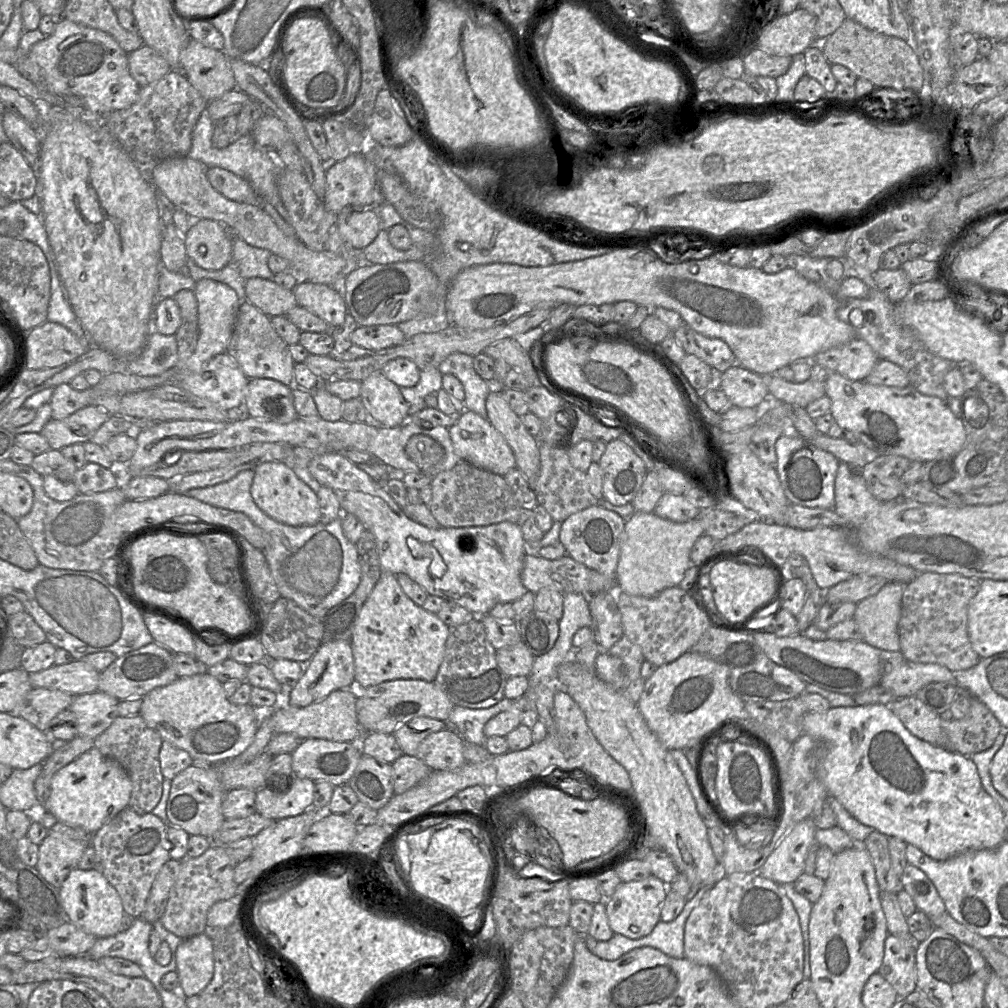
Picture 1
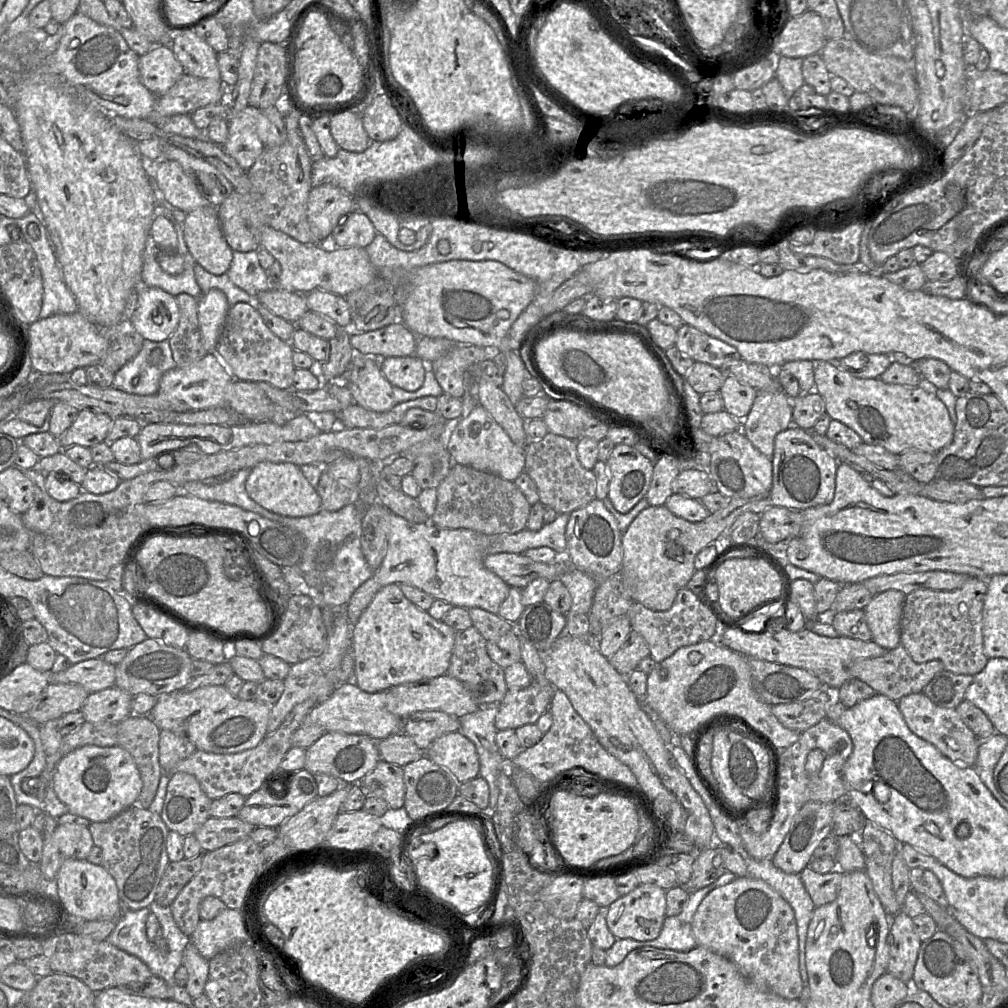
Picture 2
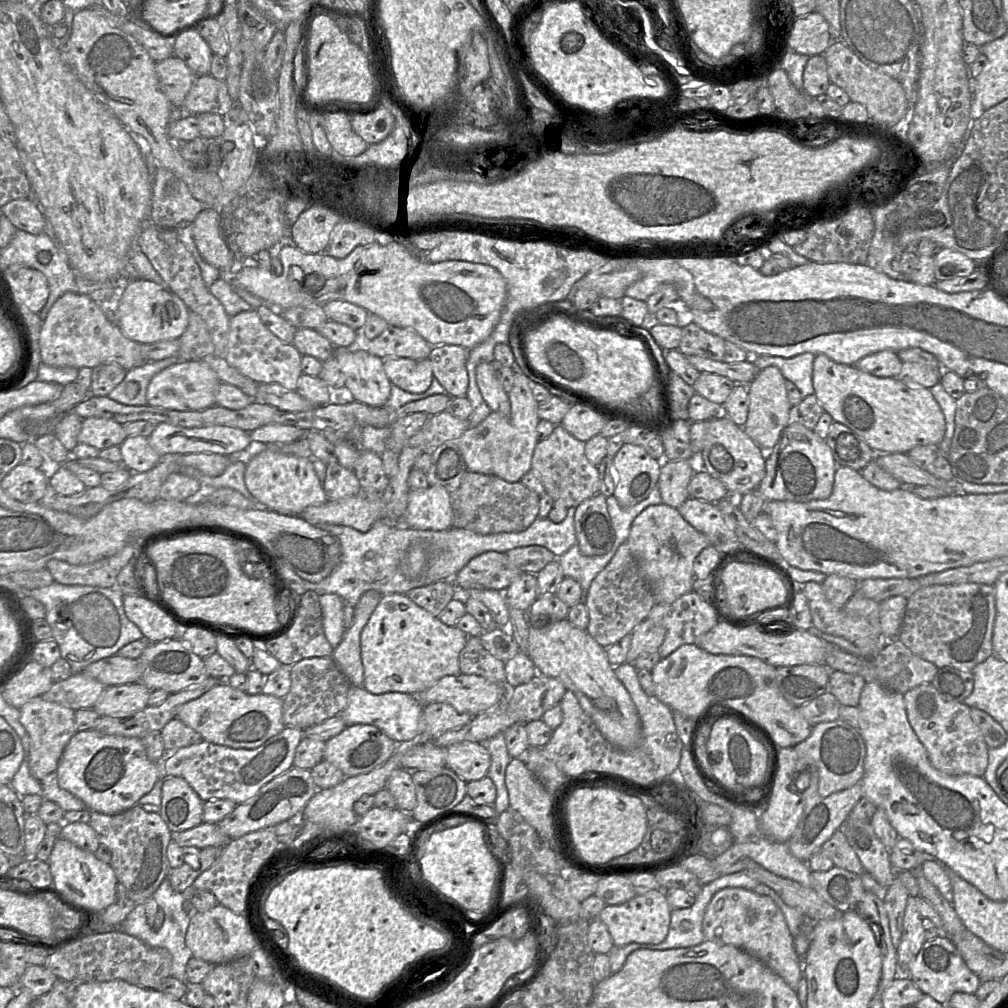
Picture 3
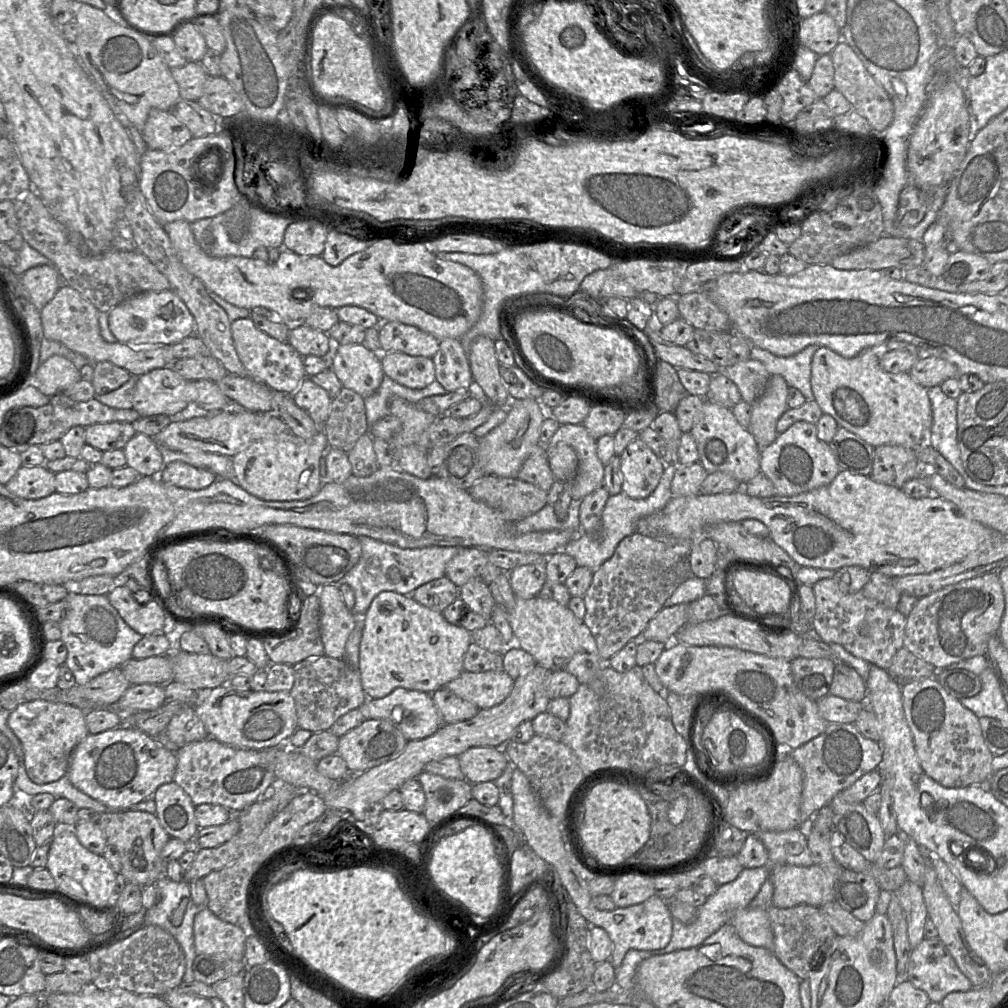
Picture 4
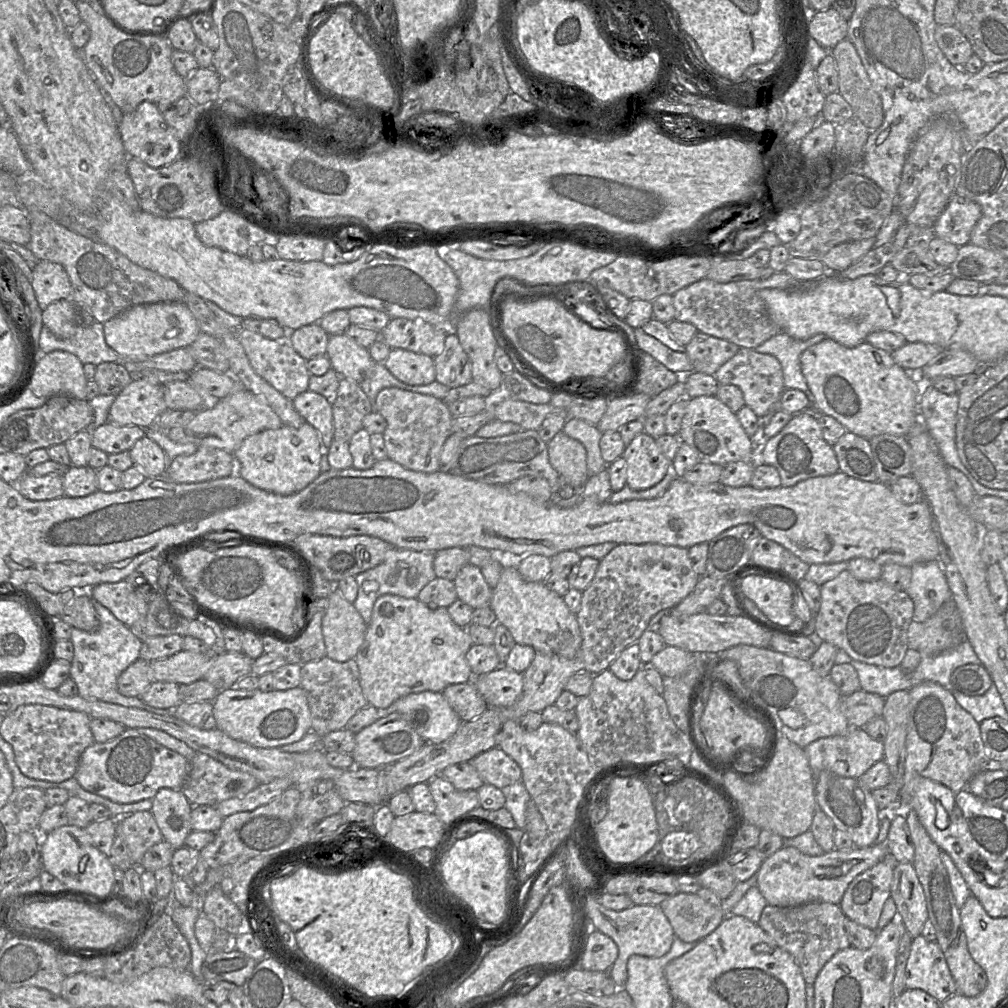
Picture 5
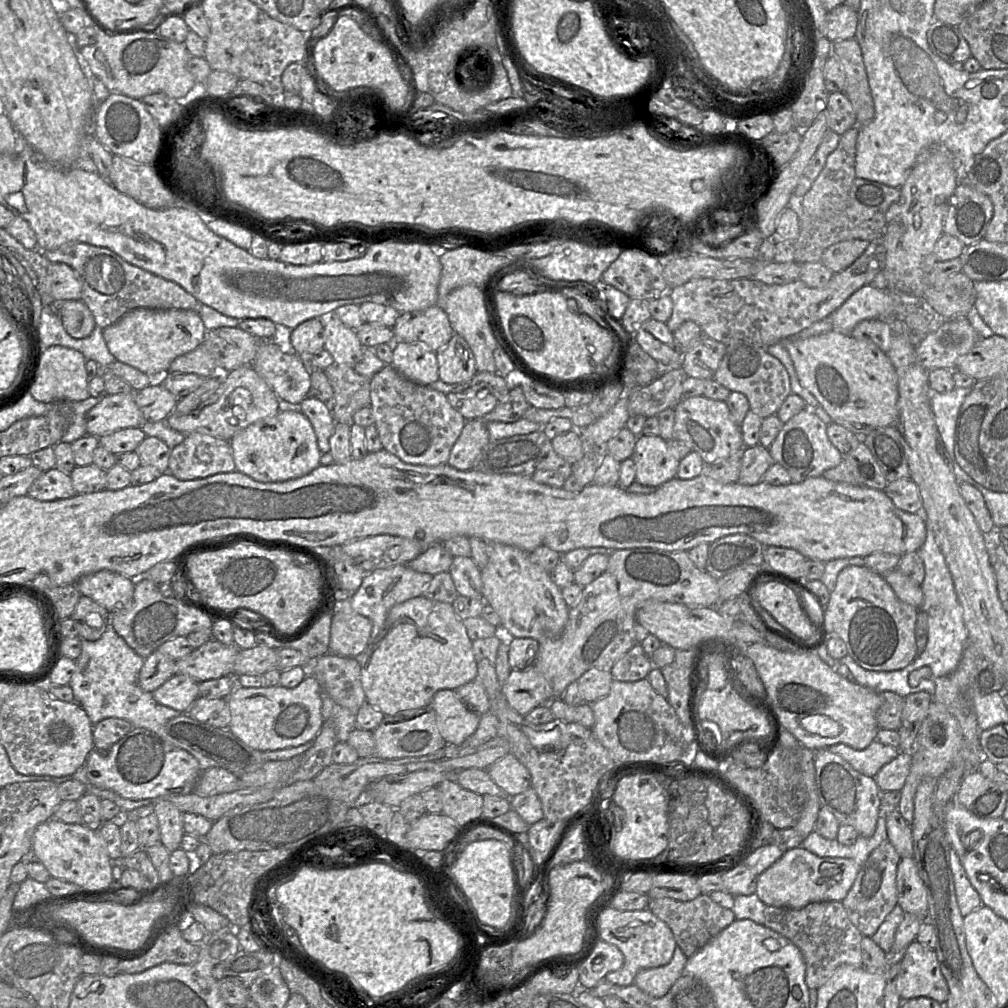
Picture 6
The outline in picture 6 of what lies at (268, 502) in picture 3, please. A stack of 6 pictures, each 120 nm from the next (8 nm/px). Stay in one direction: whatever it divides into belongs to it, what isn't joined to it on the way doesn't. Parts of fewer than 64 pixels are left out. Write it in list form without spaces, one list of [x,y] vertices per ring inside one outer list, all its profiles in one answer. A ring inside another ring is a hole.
[[[282,409],[272,417],[261,419],[238,432],[230,440],[236,471],[263,482],[283,482],[307,475],[320,463],[323,454],[318,447],[317,437],[310,420],[299,409]]]

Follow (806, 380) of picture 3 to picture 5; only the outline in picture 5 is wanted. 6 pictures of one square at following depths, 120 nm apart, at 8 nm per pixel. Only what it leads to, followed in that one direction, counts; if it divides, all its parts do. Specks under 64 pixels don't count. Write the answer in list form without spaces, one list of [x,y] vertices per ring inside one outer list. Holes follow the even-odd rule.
[[[779,332],[754,350],[758,353],[774,356],[780,363],[783,371],[785,389],[798,389],[805,393],[810,405],[814,405],[814,397],[808,388],[801,371],[800,356],[810,346],[827,338],[824,334],[815,334],[812,337],[799,340],[784,332]]]

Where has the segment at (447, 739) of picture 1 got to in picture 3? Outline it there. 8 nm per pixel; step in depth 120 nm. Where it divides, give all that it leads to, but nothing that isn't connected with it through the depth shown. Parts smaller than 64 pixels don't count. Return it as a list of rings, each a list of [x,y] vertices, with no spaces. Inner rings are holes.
[[[461,742],[446,748],[446,767],[466,783],[487,776],[491,756],[482,743]]]

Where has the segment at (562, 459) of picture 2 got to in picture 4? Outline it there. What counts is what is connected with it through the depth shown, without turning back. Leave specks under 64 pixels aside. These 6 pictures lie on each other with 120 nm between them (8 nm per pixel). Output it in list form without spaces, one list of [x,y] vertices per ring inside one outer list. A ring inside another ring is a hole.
[[[563,424],[552,436],[546,448],[554,447],[558,443],[571,446],[578,457],[578,469],[573,480],[564,482],[564,491],[567,491],[572,499],[583,499],[586,495],[603,486],[604,464],[597,456],[596,440],[593,438],[583,424]]]

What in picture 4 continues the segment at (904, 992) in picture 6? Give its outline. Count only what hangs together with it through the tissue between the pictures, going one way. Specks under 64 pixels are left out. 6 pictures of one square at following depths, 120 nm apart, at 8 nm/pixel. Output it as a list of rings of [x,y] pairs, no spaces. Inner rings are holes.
[[[924,938],[911,952],[906,978],[916,988],[927,993],[931,1002],[941,1003],[944,997],[955,991],[968,991],[973,988],[971,981],[960,971],[943,942],[937,938]]]

